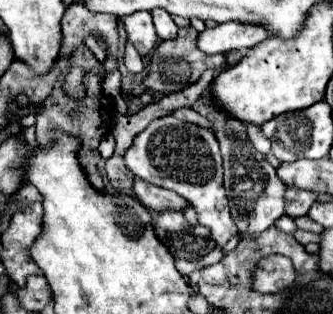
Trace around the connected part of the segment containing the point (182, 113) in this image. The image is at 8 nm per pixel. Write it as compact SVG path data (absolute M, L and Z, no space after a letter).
M183 107L183 109L177 109L173 115L175 115L177 119L181 119L181 121L185 121L185 123L195 123L195 125L199 125L199 127L207 127L209 131L213 131L211 123L207 123L207 119L205 119L203 115L199 115L197 111L193 111L191 107Z

